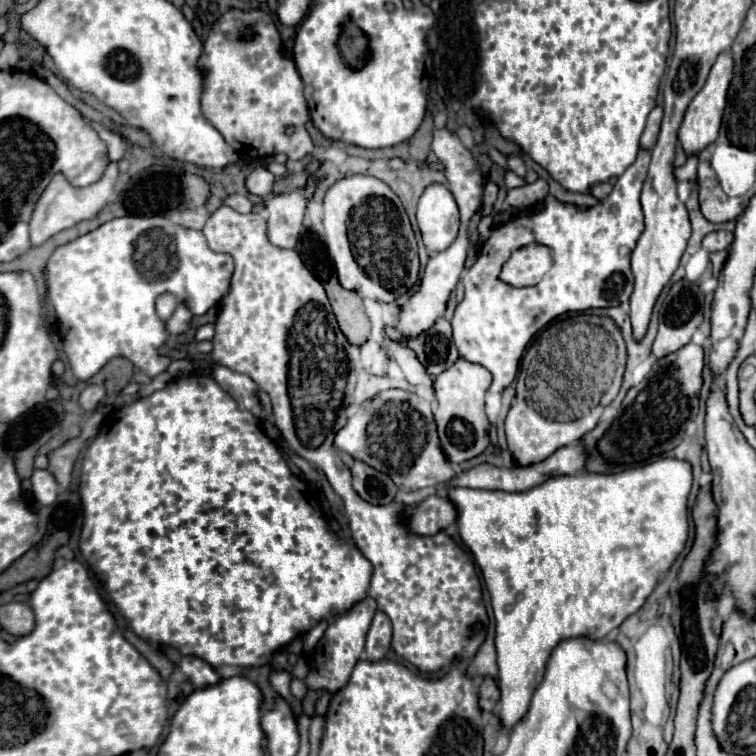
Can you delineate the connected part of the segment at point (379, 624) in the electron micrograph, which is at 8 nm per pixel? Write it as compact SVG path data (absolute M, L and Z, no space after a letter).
M376 612L368 636L366 636L366 660L368 662L380 662L386 652L390 650L390 640L392 640L392 624L390 618L384 612Z

